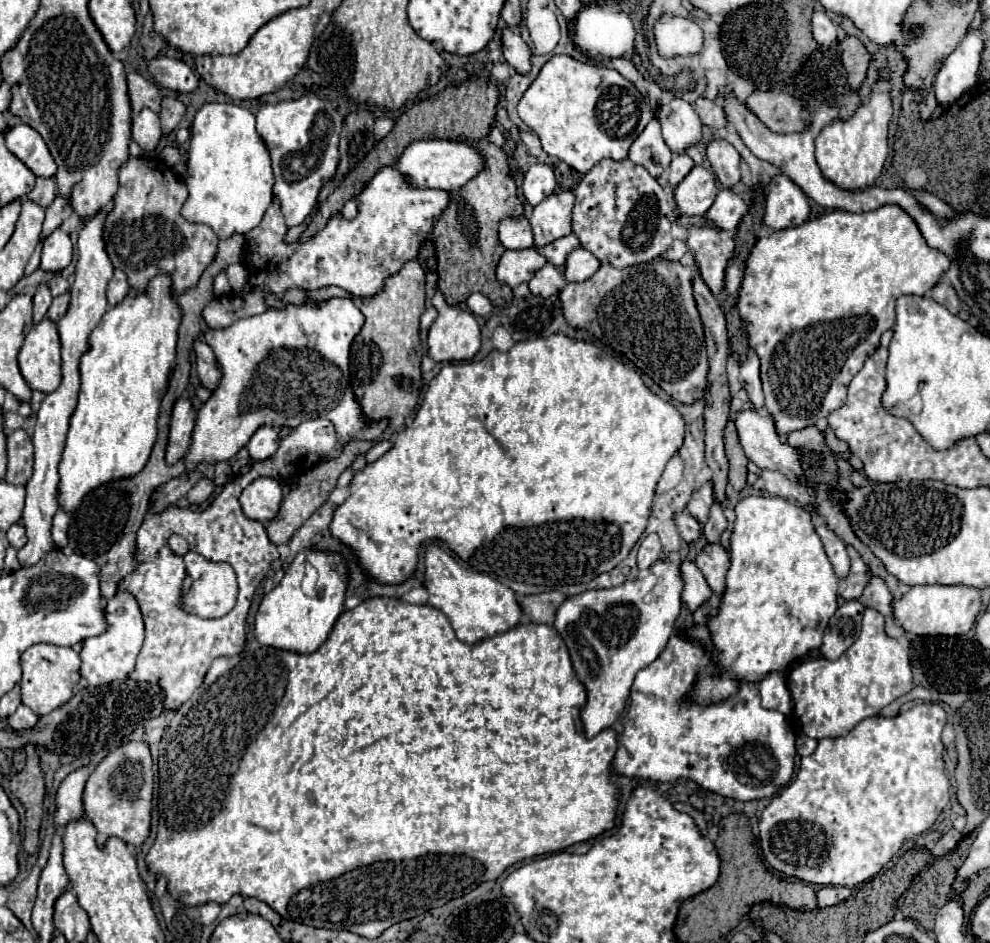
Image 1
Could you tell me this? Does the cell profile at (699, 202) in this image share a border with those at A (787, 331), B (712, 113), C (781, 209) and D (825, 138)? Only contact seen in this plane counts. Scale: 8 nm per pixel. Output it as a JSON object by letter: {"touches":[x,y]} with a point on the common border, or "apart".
{"A":"apart","B":"apart","C":"apart","D":"apart"}

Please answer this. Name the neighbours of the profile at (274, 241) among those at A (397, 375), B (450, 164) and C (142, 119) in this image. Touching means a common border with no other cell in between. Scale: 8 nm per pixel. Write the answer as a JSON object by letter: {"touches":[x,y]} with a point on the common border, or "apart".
{"A":{"touches":[346,289]},"B":{"touches":[419,186]},"C":"apart"}

